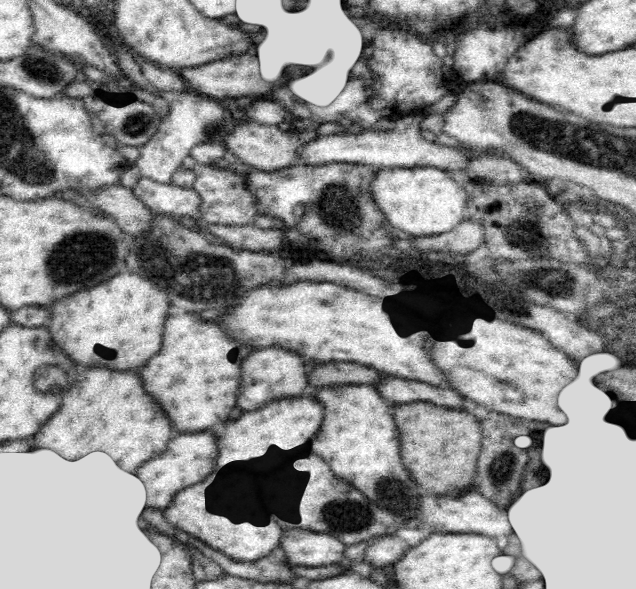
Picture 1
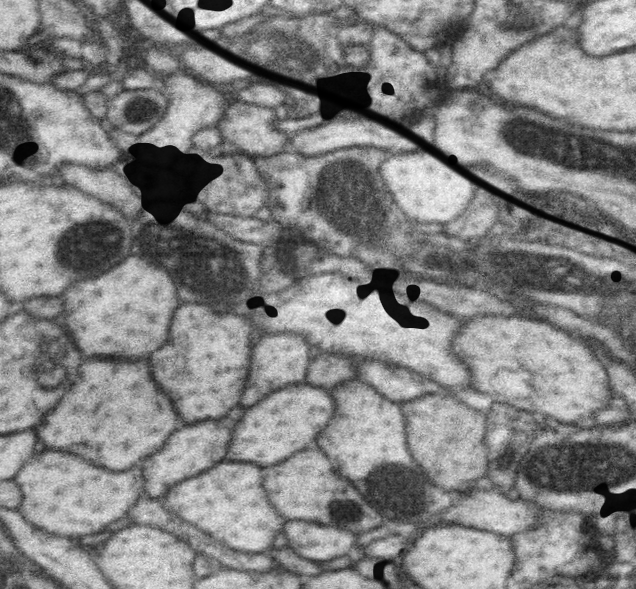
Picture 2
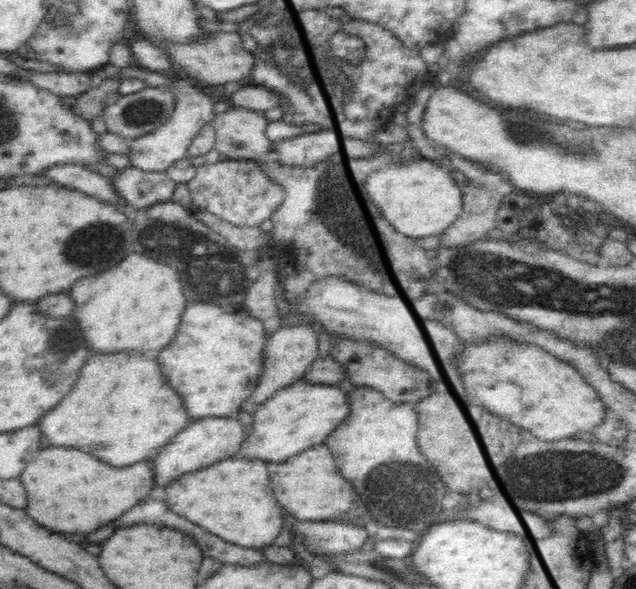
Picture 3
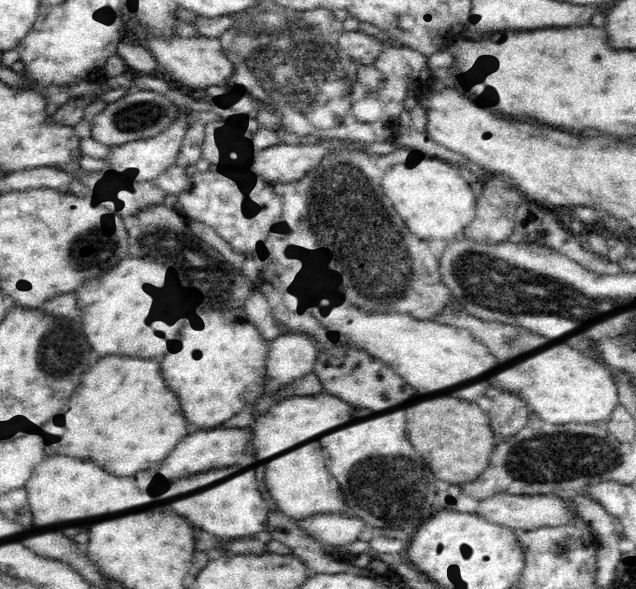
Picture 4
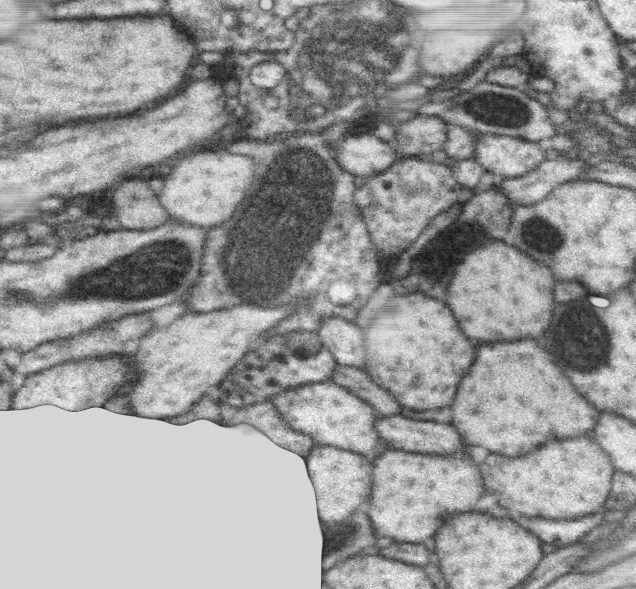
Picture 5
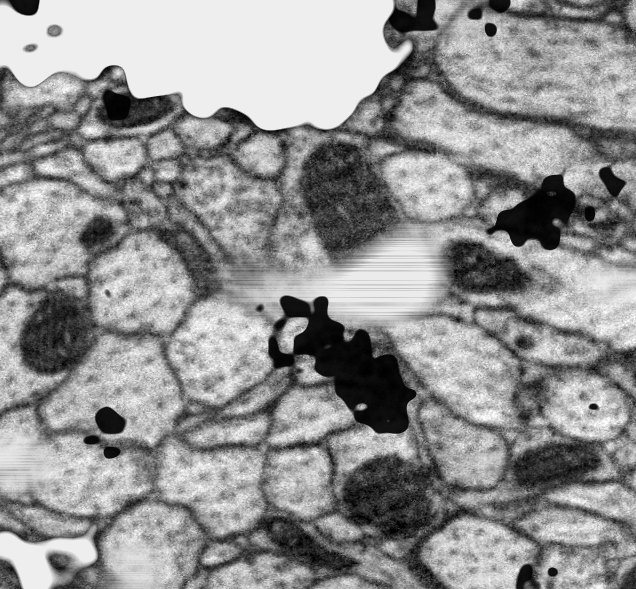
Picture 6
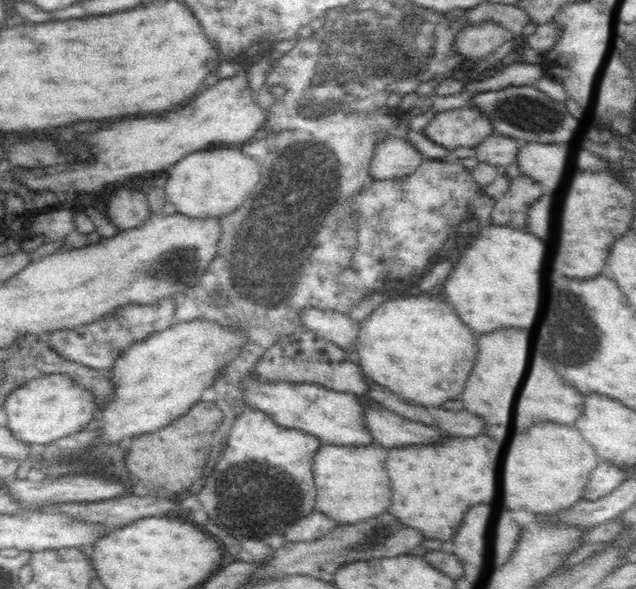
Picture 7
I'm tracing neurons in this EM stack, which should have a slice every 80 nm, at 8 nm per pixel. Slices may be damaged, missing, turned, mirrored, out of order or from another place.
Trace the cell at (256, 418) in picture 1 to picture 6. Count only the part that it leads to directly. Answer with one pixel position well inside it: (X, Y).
(305, 414)

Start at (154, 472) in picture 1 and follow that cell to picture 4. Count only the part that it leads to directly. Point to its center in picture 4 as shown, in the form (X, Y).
(198, 453)

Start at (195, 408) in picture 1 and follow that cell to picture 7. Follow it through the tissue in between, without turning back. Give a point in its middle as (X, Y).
(417, 348)

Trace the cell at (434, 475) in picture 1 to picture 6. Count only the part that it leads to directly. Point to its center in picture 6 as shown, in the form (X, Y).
(471, 457)

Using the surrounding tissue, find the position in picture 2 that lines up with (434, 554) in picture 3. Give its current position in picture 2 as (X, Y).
(429, 553)

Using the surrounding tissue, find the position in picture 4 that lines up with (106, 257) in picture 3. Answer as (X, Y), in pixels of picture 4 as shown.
(102, 267)

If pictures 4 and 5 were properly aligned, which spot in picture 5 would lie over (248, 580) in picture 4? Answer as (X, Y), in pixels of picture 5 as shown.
(385, 587)

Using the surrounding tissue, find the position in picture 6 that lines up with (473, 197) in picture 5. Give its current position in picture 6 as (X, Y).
(162, 197)

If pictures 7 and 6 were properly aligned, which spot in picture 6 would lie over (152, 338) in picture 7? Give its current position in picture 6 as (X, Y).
(489, 336)

